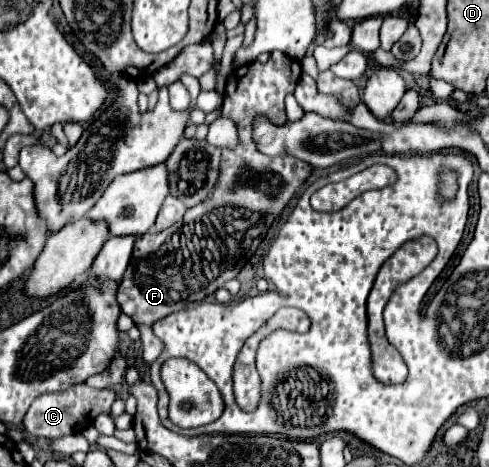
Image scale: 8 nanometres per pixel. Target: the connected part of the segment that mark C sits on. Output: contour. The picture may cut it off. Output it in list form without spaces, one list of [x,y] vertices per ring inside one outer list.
[[[86,383],[74,385],[62,393],[50,393],[38,397],[24,417],[24,429],[34,437],[66,437],[72,433],[82,433],[86,427],[92,425],[96,415],[106,413],[110,415],[110,407],[116,399],[114,389],[92,389]]]

